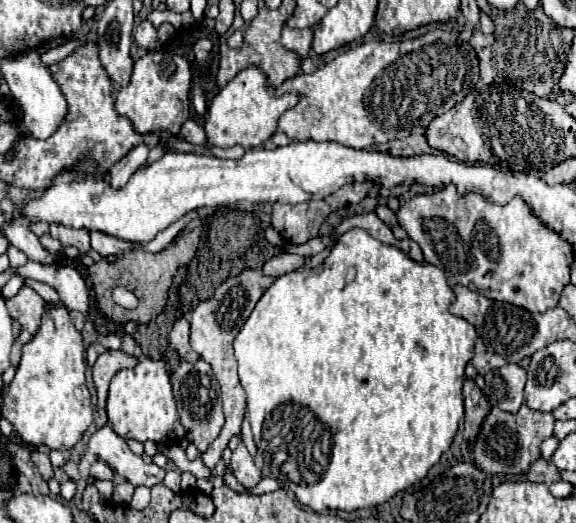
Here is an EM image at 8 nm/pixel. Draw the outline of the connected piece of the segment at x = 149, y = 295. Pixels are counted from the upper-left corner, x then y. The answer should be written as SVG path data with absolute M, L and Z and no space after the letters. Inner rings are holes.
M195 227L193 231L177 237L177 241L173 241L161 253L145 253L143 249L131 249L131 251L125 251L123 255L117 255L115 261L101 259L101 261L93 263L89 267L89 279L93 281L93 291L95 291L99 309L107 317L111 317L115 323L127 323L127 321L149 323L151 319L155 319L165 307L167 291L169 291L169 285L171 285L171 279L173 279L175 271L181 265L187 265L193 259L195 251L197 251L197 245L199 245L199 237L201 237L201 227ZM117 285L127 285L129 289L135 291L135 295L139 297L139 307L137 309L127 311L127 309L115 305L111 301L111 289L117 287Z

